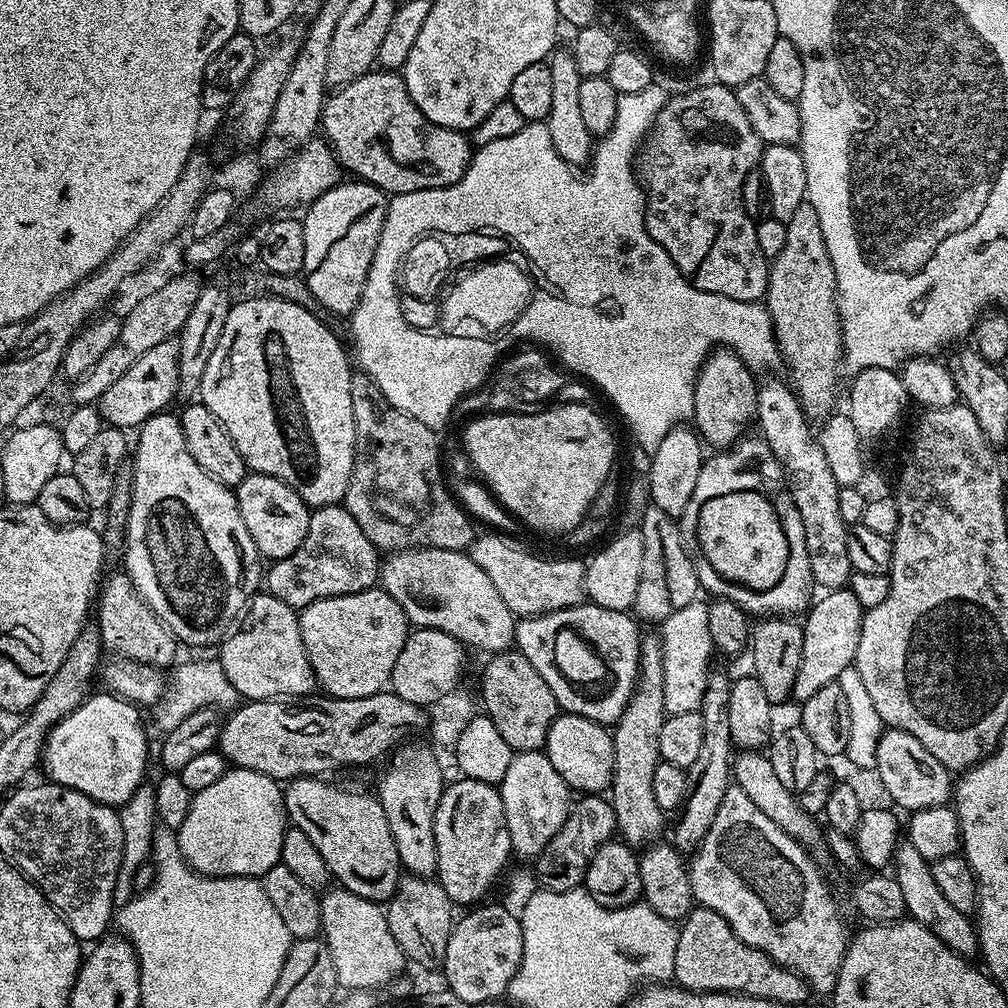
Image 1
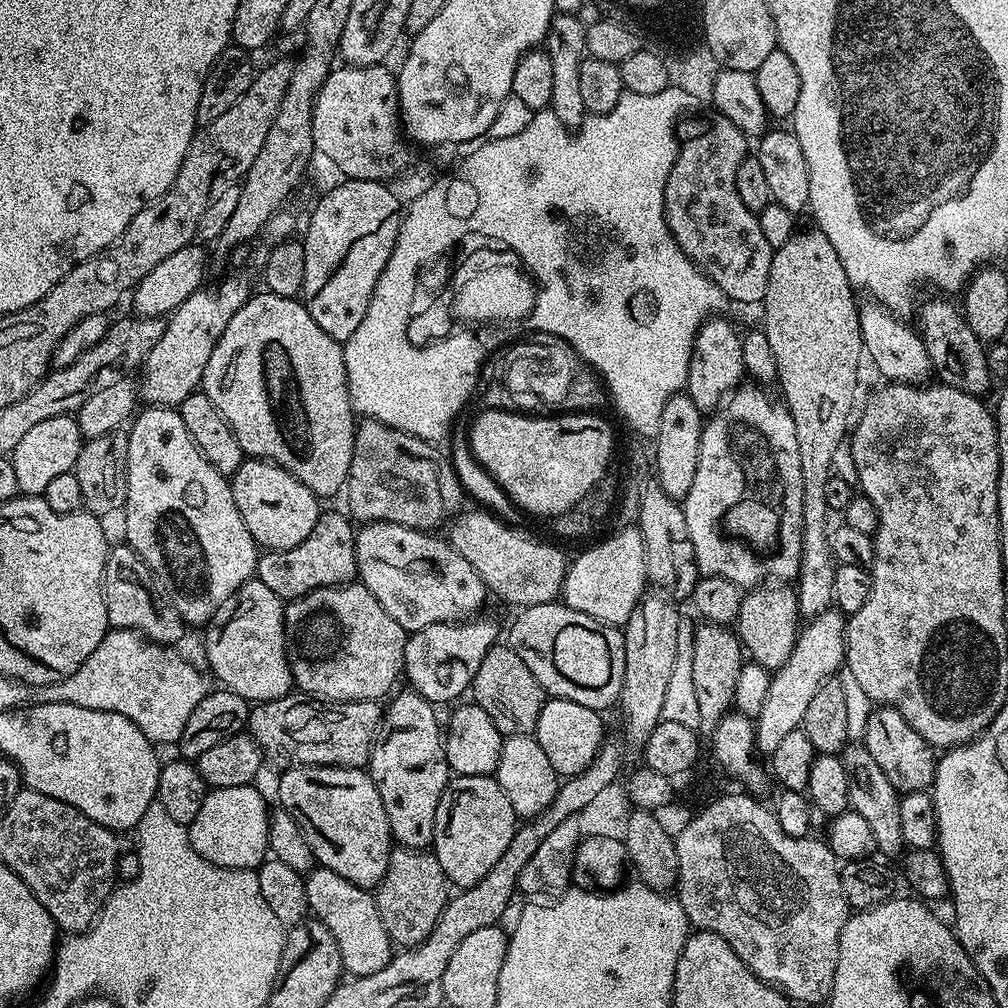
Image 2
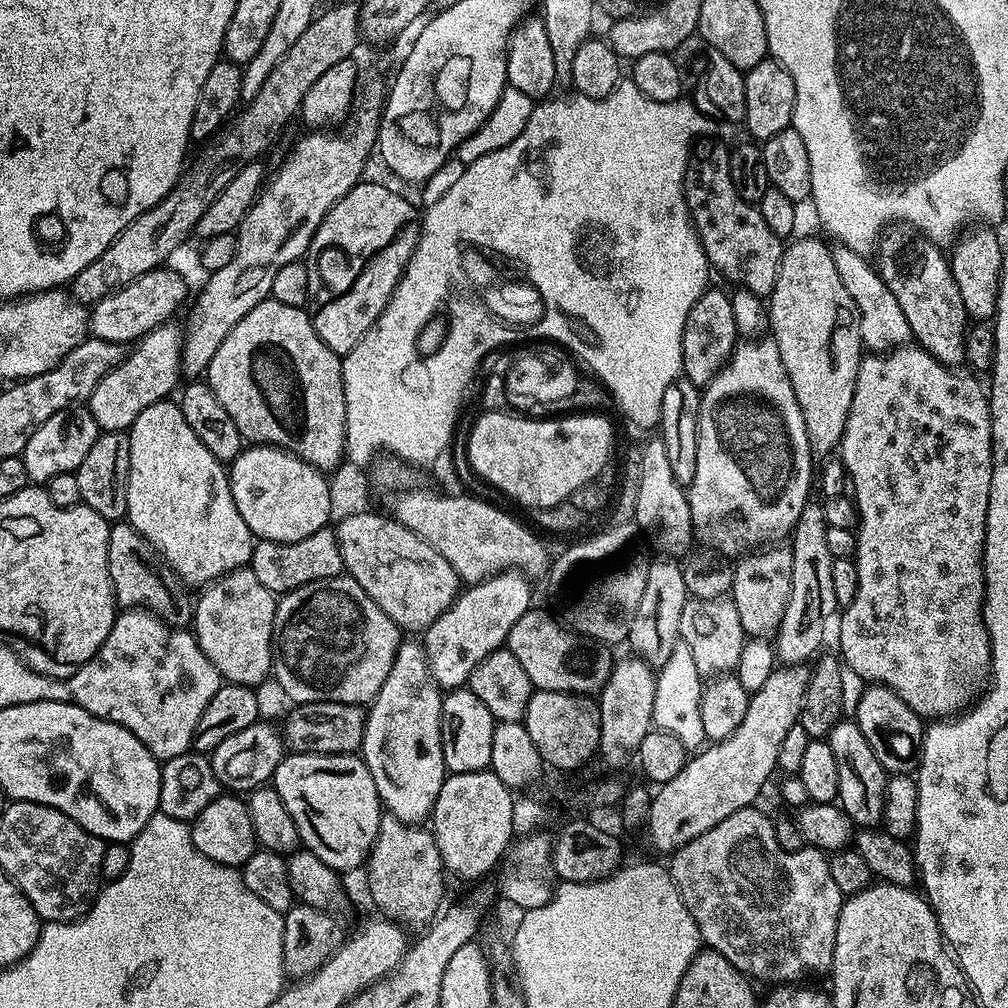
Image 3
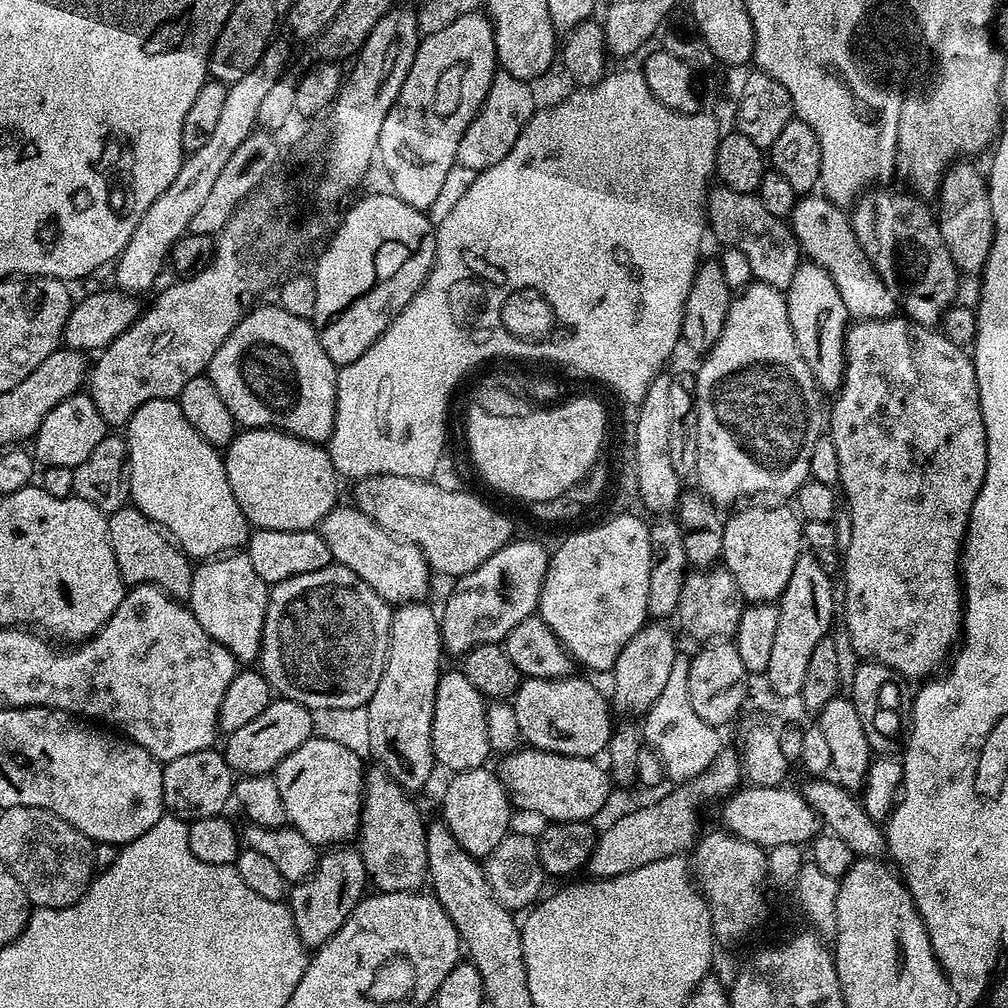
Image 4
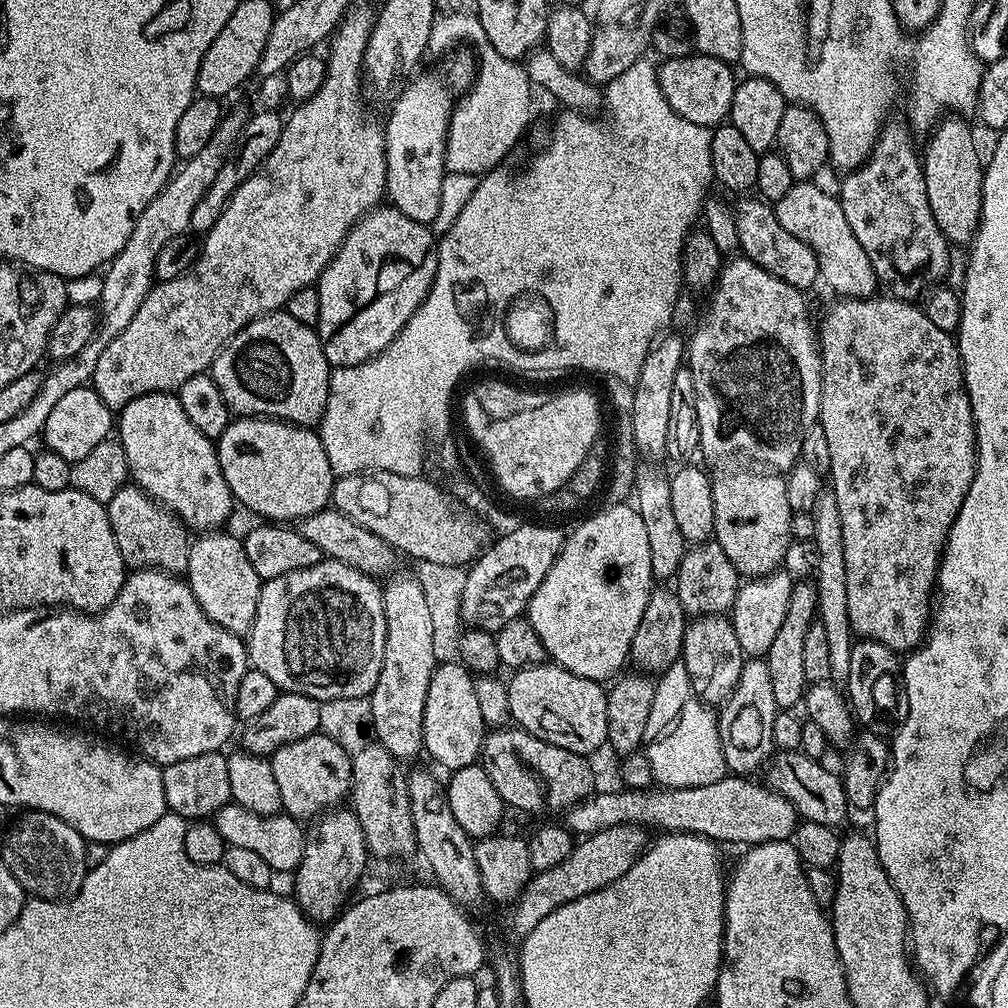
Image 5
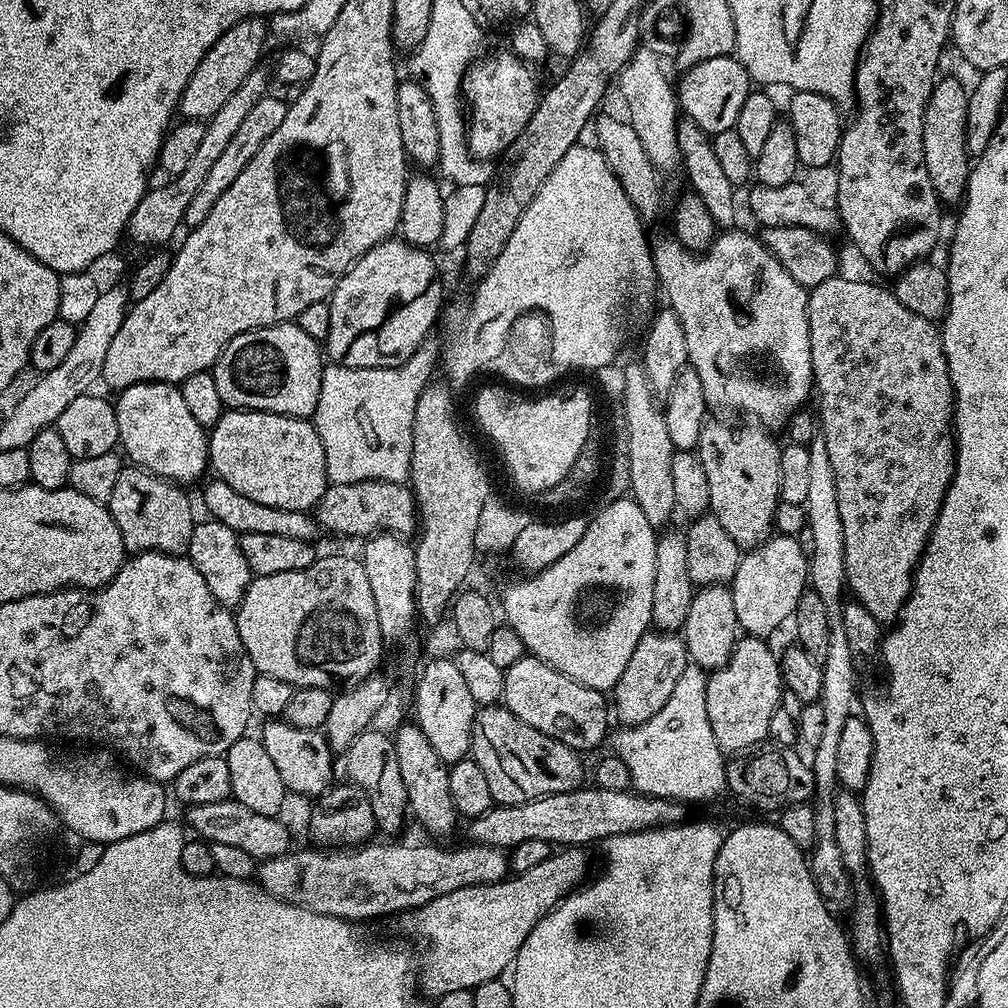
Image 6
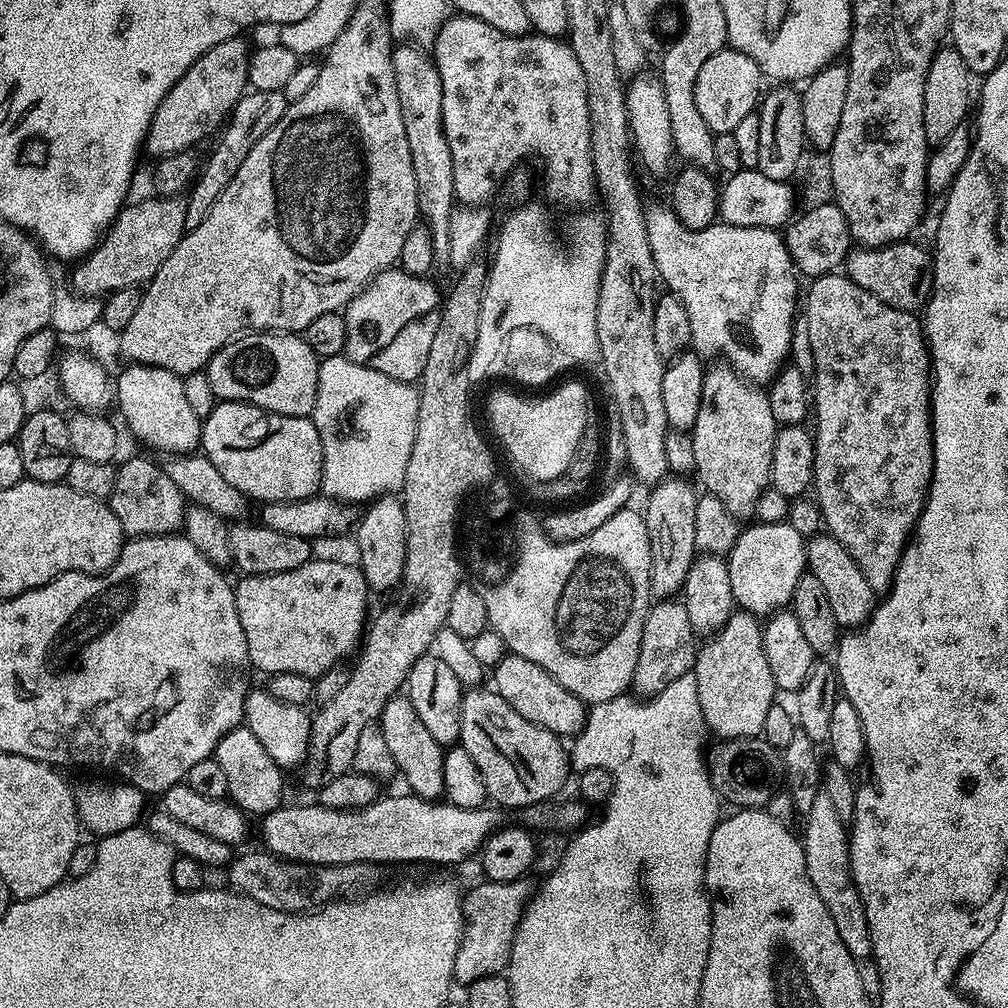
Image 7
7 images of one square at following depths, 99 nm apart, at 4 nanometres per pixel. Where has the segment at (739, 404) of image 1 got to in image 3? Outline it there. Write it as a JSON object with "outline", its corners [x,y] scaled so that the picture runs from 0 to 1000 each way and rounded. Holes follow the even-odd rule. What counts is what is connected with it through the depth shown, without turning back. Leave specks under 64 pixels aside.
{"outline":[[[710,284],[703,285],[688,300],[688,304],[685,304],[685,312],[681,312],[681,323],[677,331],[678,376],[688,379],[688,383],[695,387],[701,385],[721,361],[731,340],[725,293]]]}

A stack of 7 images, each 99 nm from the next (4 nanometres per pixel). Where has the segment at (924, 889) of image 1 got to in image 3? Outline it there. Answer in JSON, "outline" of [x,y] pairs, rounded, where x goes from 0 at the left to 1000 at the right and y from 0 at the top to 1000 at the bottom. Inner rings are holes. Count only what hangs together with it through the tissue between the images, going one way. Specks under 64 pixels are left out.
{"outline":[[[834,712],[819,731],[831,760],[831,797],[843,811],[846,818],[853,821],[870,820],[877,813],[877,793],[882,767],[877,765],[875,756],[863,744],[859,728],[850,720],[848,713]]]}

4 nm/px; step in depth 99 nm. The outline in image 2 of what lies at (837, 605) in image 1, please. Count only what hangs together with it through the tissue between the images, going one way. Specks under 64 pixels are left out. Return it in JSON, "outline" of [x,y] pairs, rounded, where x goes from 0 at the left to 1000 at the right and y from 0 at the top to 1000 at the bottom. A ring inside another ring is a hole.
{"outline":[[[820,605],[805,612],[795,622],[788,637],[788,645],[784,645],[784,653],[780,653],[778,660],[766,667],[764,688],[760,688],[756,704],[748,711],[750,740],[755,747],[765,748],[772,744],[776,732],[780,732],[784,724],[797,719],[800,704],[808,692],[808,688],[834,666],[838,658],[838,618],[838,612],[832,606]]]}

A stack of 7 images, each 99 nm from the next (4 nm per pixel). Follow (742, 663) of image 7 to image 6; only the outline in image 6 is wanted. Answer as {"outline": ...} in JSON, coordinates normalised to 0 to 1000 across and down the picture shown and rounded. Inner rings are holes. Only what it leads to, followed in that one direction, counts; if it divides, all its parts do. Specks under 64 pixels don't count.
{"outline":[[[739,630],[731,634],[720,661],[703,670],[700,709],[704,711],[704,724],[708,724],[714,745],[719,748],[738,748],[754,740],[749,738],[759,737],[764,712],[775,701],[774,657],[762,638],[761,634],[753,631]]]}

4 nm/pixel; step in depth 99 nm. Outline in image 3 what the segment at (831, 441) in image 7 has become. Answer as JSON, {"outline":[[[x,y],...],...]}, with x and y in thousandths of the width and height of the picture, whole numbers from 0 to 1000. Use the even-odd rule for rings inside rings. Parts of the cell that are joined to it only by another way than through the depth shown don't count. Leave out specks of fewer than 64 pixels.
{"outline":[[[894,343],[876,351],[858,352],[851,363],[847,395],[843,399],[839,427],[831,445],[831,455],[841,467],[843,488],[851,509],[847,553],[851,581],[846,596],[831,611],[831,650],[836,658],[843,661],[843,665],[847,665],[847,669],[854,671],[861,679],[877,679],[887,685],[891,692],[895,692],[895,696],[899,696],[899,700],[903,700],[903,704],[915,712],[944,712],[957,705],[981,678],[984,666],[984,635],[976,620],[976,535],[984,469],[984,408],[977,382],[975,385],[967,372],[952,368],[956,367],[931,359],[912,343]]]}

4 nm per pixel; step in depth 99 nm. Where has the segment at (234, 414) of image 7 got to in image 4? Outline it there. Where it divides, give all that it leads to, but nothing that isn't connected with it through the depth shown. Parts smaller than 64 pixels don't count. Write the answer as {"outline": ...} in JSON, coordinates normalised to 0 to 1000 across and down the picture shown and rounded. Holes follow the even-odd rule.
{"outline":[[[248,425],[239,428],[233,433],[221,449],[222,465],[224,466],[224,474],[228,478],[228,486],[232,486],[232,494],[236,498],[236,502],[240,506],[240,510],[244,513],[247,521],[251,525],[263,524],[264,526],[304,526],[305,524],[313,525],[317,517],[323,514],[323,510],[328,504],[334,503],[333,496],[333,476],[335,477],[335,469],[331,458],[327,454],[324,443],[309,440],[306,437],[298,437],[295,433],[290,433],[286,429],[275,429],[272,425]]]}

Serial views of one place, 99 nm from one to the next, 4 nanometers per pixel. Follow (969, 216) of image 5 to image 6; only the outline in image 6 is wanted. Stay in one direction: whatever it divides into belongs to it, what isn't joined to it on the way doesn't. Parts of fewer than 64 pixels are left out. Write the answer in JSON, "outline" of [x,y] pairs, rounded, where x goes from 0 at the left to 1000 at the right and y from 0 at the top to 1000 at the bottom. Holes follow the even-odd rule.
{"outline":[[[940,75],[930,78],[925,87],[923,97],[919,101],[919,113],[915,117],[915,149],[919,153],[919,169],[923,173],[923,181],[927,185],[930,194],[938,203],[951,203],[956,197],[956,190],[960,188],[960,172],[962,170],[962,156],[958,149],[958,105],[960,104],[961,88],[946,76]]]}

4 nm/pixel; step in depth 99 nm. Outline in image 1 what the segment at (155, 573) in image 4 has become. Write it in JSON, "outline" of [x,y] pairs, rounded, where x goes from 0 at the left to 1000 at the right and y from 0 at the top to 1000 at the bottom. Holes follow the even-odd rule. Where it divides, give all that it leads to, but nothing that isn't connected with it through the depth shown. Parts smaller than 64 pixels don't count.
{"outline":[[[116,565],[106,575],[107,572],[102,576],[101,584],[97,589],[97,598],[93,603],[93,615],[99,624],[99,637],[102,646],[104,648],[111,647],[107,649],[120,655],[135,655],[138,659],[148,659],[151,663],[166,664],[166,659],[169,658],[168,660],[170,660],[176,654],[176,652],[174,653],[175,643],[177,644],[175,632],[159,616],[157,609],[153,609],[153,605],[149,605],[147,598],[139,592],[137,585],[133,581],[133,577],[127,572],[126,567]]]}

